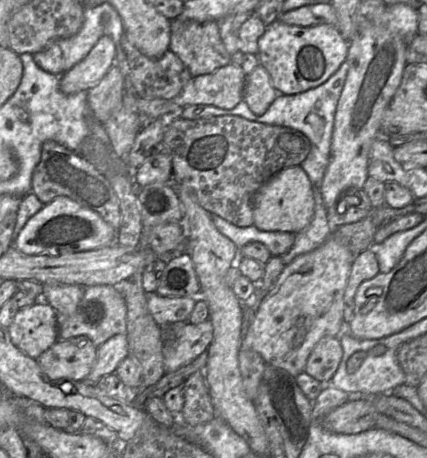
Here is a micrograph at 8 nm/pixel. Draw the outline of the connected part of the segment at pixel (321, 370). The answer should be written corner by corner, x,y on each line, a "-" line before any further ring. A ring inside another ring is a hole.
322,338
311,351
304,372
322,383
329,383
338,369
343,356
340,338

